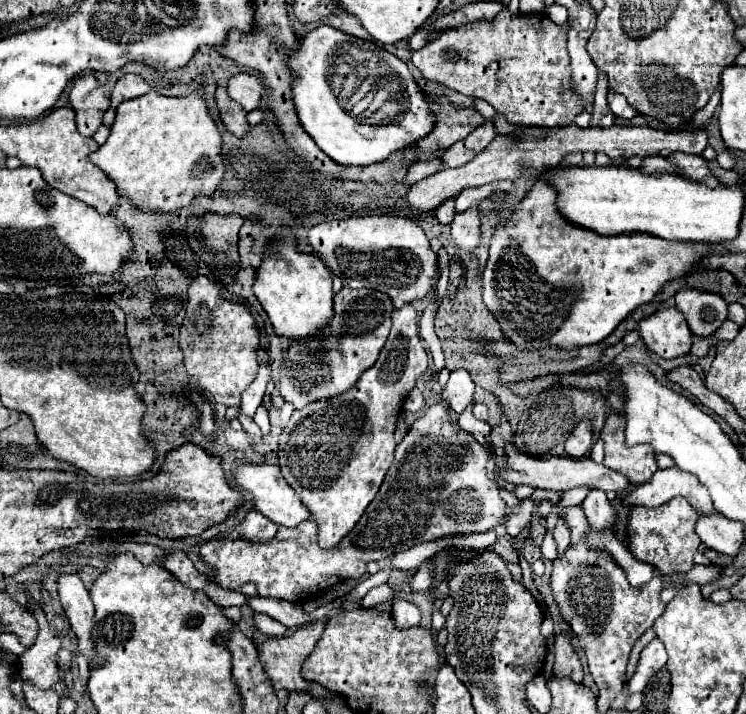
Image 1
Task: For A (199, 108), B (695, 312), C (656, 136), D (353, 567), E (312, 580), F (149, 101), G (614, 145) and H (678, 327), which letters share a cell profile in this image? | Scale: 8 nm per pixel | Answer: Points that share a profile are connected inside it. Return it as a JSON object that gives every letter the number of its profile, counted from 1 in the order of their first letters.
{"A":1,"B":2,"C":3,"D":4,"E":4,"F":1,"G":3,"H":5}

